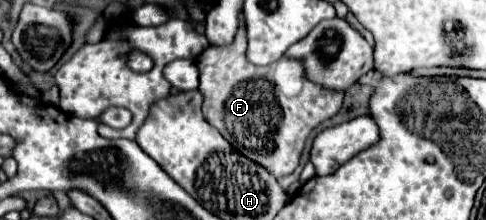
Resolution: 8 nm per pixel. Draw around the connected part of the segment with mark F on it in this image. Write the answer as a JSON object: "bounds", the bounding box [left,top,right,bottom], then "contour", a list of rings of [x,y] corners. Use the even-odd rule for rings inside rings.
{"bounds":[197,21,343,179],"contour":[[[241,21],[241,27],[235,35],[235,41],[227,47],[207,47],[197,57],[199,67],[199,91],[203,93],[203,117],[207,123],[211,123],[229,143],[233,149],[237,149],[241,155],[249,157],[251,161],[261,163],[273,177],[281,179],[285,175],[291,175],[293,169],[299,165],[299,157],[305,145],[307,135],[325,119],[333,117],[343,103],[341,91],[329,91],[323,89],[311,81],[307,81],[303,73],[303,65],[295,59],[281,57],[277,63],[271,63],[267,67],[259,67],[247,61],[245,57],[247,49],[247,37],[245,37],[245,25]]]}

